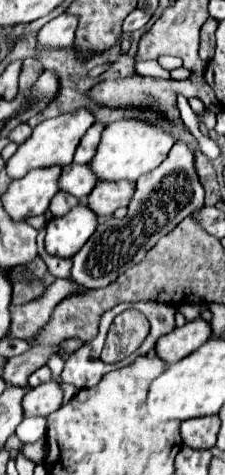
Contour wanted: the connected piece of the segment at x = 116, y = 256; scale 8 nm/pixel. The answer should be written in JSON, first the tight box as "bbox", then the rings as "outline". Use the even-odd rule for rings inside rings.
{"bbox":[73,141,203,287],"outline":[[[179,141],[167,161],[157,169],[137,179],[135,195],[129,203],[129,211],[123,219],[111,221],[101,219],[95,233],[73,257],[73,281],[83,287],[105,287],[113,283],[121,273],[137,265],[145,253],[169,231],[175,229],[175,223],[181,223],[183,217],[203,207],[203,185],[195,169],[195,153],[187,143]]]}

